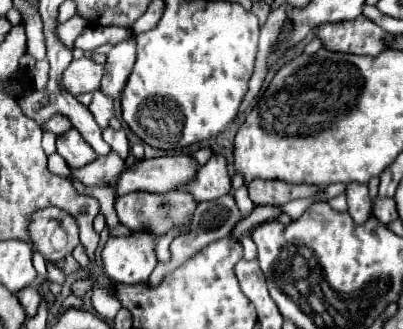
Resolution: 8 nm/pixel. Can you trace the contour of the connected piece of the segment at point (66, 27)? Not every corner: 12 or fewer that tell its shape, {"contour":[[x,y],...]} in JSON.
{"contour":[[82,17],[58,25],[58,39],[72,49],[88,23]]}

